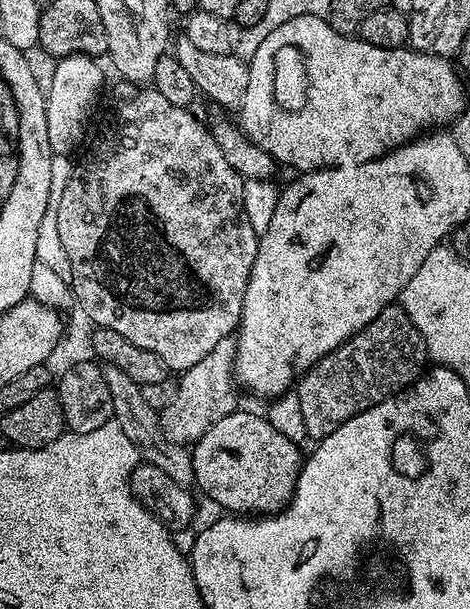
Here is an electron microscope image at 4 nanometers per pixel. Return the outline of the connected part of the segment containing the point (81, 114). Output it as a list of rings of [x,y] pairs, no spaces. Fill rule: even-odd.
[[[73,54],[67,58],[57,59],[53,63],[54,75],[50,78],[50,86],[48,82],[46,94],[46,119],[48,120],[48,144],[55,155],[73,155],[73,150],[77,151],[87,137],[88,123],[103,93],[102,70],[97,66],[98,64],[87,54]]]

